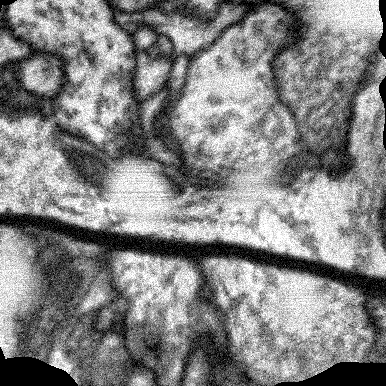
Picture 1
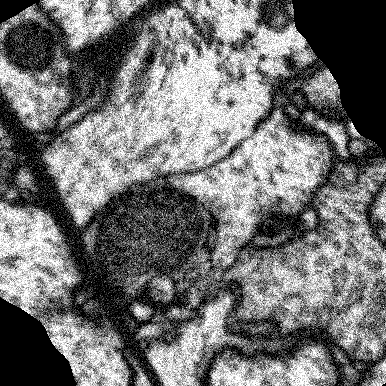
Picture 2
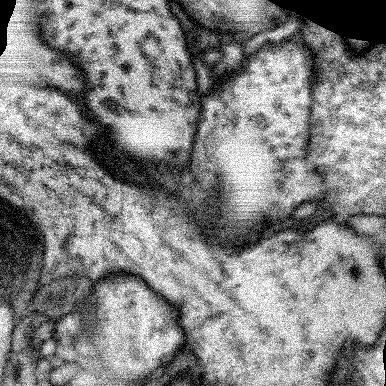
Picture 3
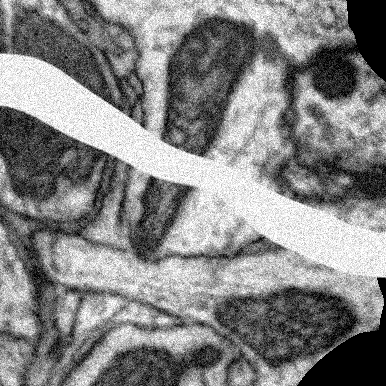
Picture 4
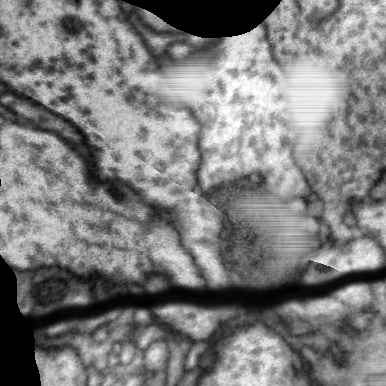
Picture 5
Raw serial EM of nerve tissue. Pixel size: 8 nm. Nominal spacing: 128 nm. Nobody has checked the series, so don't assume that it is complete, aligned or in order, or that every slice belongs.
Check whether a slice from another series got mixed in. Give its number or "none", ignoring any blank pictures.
none

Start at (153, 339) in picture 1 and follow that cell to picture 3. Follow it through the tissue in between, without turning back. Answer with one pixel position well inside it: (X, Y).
(136, 331)

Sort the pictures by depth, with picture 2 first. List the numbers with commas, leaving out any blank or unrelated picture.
2, 5, 3, 1, 4

